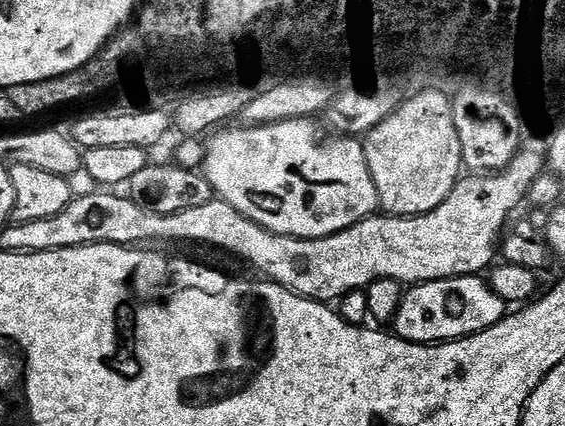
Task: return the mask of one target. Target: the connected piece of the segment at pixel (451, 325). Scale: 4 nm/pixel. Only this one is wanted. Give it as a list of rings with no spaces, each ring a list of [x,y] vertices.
[[[458,275],[452,279],[408,286],[396,310],[393,331],[410,343],[452,343],[455,339],[464,339],[497,325],[504,314],[503,299],[493,293],[484,278],[479,275]]]

